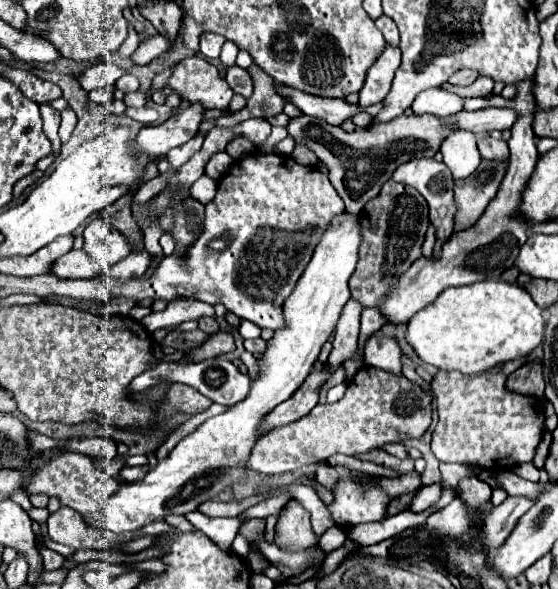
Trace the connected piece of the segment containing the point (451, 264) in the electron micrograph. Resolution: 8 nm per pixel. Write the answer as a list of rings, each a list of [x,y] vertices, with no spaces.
[[[523,80],[517,84],[519,94],[513,100],[501,100],[501,96],[491,96],[491,98],[469,98],[465,108],[467,110],[481,110],[487,106],[511,106],[515,110],[519,110],[519,120],[515,124],[515,138],[511,138],[509,144],[509,152],[511,152],[511,160],[509,160],[509,168],[505,174],[505,180],[497,192],[497,196],[491,200],[491,204],[487,206],[485,214],[475,222],[475,226],[455,232],[441,250],[441,256],[437,260],[425,260],[423,256],[419,260],[415,260],[411,264],[411,268],[399,278],[397,286],[387,294],[391,296],[391,302],[385,298],[381,304],[381,312],[391,320],[391,324],[401,324],[411,320],[411,316],[415,312],[419,312],[419,308],[427,306],[431,300],[435,300],[435,296],[439,296],[439,292],[443,292],[445,288],[451,286],[463,286],[463,284],[473,284],[473,282],[483,282],[483,280],[499,280],[501,272],[511,268],[515,264],[515,258],[519,254],[519,248],[525,244],[527,240],[527,224],[523,224],[523,220],[517,214],[517,204],[521,198],[521,192],[527,184],[527,176],[531,176],[535,162],[539,158],[539,152],[535,148],[535,134],[531,128],[533,122],[533,108],[535,108],[535,100],[531,94],[533,82],[531,80]]]

